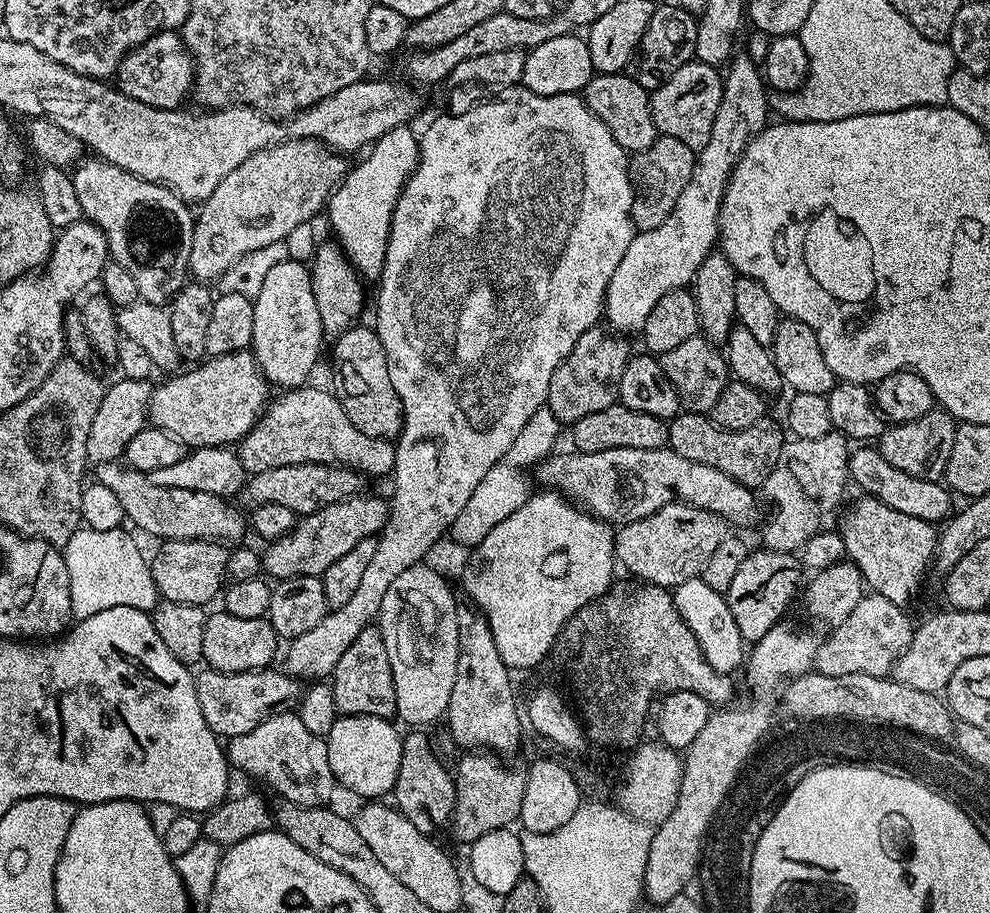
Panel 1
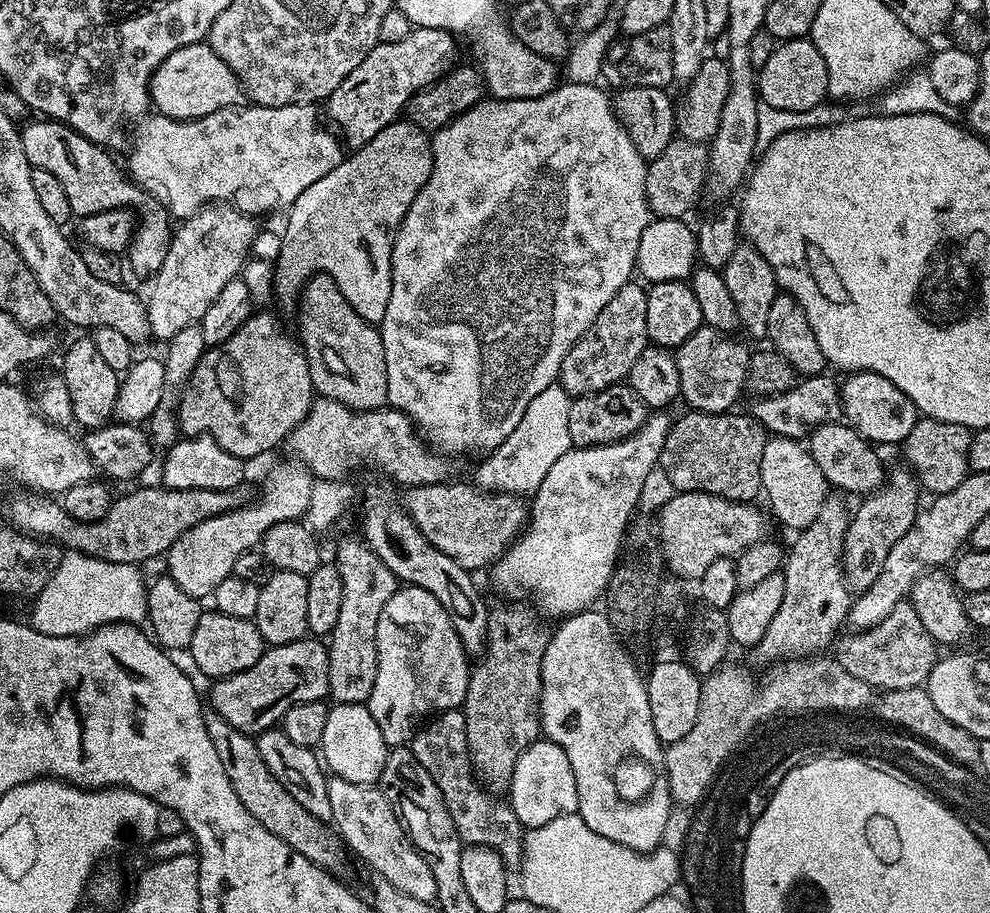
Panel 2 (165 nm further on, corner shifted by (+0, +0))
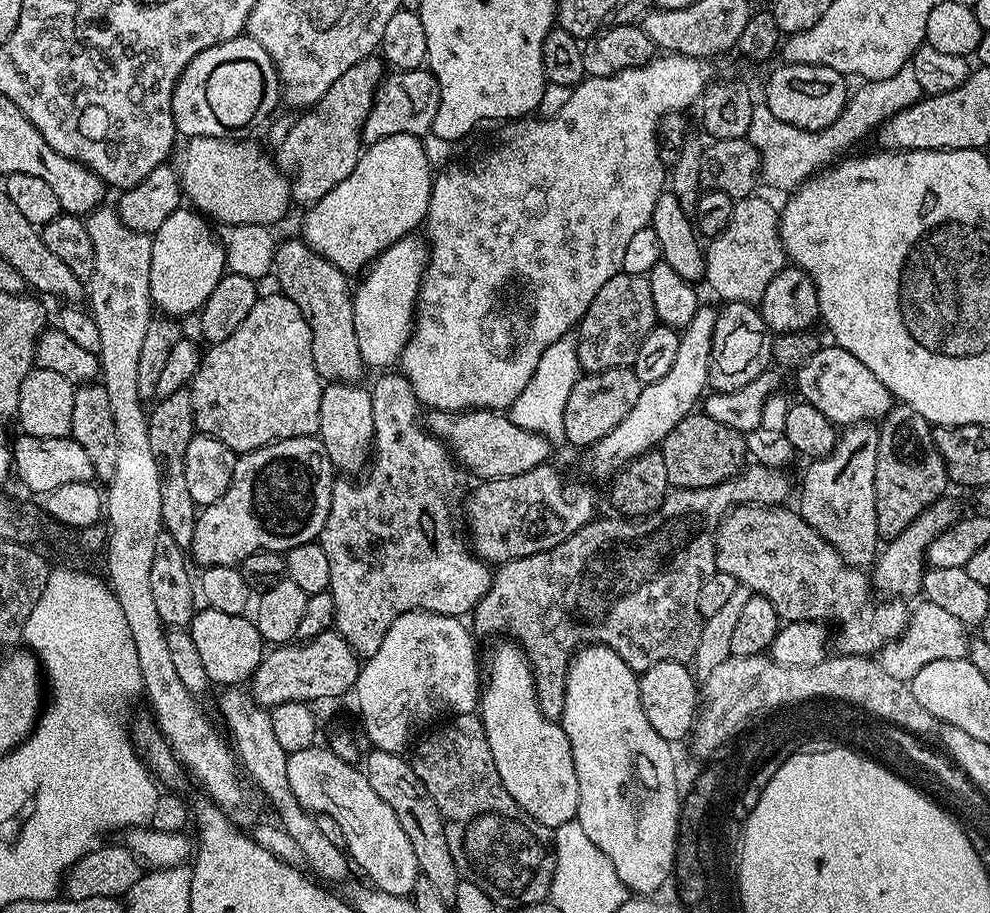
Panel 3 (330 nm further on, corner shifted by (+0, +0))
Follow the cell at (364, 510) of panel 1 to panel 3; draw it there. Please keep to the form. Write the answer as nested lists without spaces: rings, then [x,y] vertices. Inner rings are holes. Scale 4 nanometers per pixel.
[[[551,463],[539,464],[526,474],[518,474],[514,478],[501,480],[485,480],[477,483],[478,486],[473,492],[471,489],[463,505],[462,516],[466,521],[466,536],[470,541],[470,547],[485,564],[499,566],[514,558],[542,554],[542,550],[550,550],[566,542],[570,534],[582,530],[582,526],[586,526],[597,515],[595,494],[584,486],[564,484],[559,470],[552,467]]]

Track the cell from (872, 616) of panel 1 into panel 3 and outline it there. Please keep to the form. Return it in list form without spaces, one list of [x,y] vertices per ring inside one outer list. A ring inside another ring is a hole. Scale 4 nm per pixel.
[[[924,600],[920,602],[917,608],[913,607],[911,609],[908,624],[903,632],[880,649],[878,659],[882,670],[886,670],[886,674],[890,674],[894,678],[910,682],[914,678],[914,674],[918,674],[918,670],[922,670],[922,666],[930,666],[930,662],[965,659],[968,654],[968,642],[970,639],[970,633],[968,632],[969,629],[962,622],[958,622],[958,618],[953,618],[947,610],[941,610],[940,607],[934,606],[934,602]]]

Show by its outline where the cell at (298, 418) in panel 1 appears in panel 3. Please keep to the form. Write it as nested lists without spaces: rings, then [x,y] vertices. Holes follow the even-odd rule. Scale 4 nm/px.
[[[465,410],[462,412],[429,411],[426,416],[426,427],[432,435],[448,448],[456,457],[456,463],[465,473],[472,472],[481,481],[514,478],[526,474],[539,464],[549,463],[553,441],[542,434],[514,426],[511,415],[500,410]]]

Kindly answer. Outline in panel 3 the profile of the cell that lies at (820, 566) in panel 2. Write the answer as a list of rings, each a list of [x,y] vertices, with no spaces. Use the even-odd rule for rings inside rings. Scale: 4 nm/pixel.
[[[875,423],[845,427],[837,435],[832,452],[809,463],[812,465],[805,470],[804,481],[800,484],[800,516],[814,531],[822,534],[822,538],[826,538],[834,550],[838,550],[847,564],[855,568],[867,569],[875,565],[882,544],[874,494],[879,441],[880,433]]]

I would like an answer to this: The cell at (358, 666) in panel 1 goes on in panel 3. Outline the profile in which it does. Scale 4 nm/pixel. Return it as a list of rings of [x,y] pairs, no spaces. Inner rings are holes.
[[[396,370],[377,376],[380,377],[376,385],[370,388],[376,435],[372,439],[370,463],[359,478],[333,479],[330,514],[326,514],[326,526],[318,537],[330,562],[328,591],[334,598],[335,631],[346,638],[361,658],[378,654],[386,630],[407,612],[435,610],[443,616],[467,617],[482,602],[486,590],[490,590],[493,573],[472,551],[462,527],[458,509],[466,496],[464,469],[444,443],[428,431],[422,419],[421,402],[407,378]]]

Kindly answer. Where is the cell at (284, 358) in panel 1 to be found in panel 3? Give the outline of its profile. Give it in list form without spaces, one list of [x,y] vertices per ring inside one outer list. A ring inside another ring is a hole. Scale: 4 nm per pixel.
[[[390,134],[390,138],[382,138],[378,142],[368,144],[358,157],[358,166],[354,171],[326,198],[311,205],[304,216],[304,232],[302,239],[310,245],[322,258],[334,262],[338,270],[346,274],[363,273],[368,265],[381,256],[394,242],[404,236],[413,235],[416,227],[423,225],[428,218],[428,207],[432,197],[432,181],[434,166],[429,162],[421,137],[410,134]]]

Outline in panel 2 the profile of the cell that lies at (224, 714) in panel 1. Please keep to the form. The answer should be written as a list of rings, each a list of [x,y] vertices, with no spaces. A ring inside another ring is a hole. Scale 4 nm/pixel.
[[[305,638],[274,644],[265,647],[264,653],[250,666],[250,670],[242,670],[233,676],[222,676],[215,681],[212,688],[211,711],[217,716],[226,718],[230,726],[249,734],[259,734],[268,729],[275,729],[281,723],[290,710],[290,706],[298,706],[298,702],[314,702],[324,700],[328,696],[330,686],[330,658],[328,657],[328,645],[320,638]]]

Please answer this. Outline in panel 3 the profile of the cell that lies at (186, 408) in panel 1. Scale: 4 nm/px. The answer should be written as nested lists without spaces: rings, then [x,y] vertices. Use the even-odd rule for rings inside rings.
[[[288,296],[257,298],[242,326],[207,350],[190,385],[197,433],[218,438],[237,454],[276,440],[317,435],[322,381],[314,366],[310,326]]]

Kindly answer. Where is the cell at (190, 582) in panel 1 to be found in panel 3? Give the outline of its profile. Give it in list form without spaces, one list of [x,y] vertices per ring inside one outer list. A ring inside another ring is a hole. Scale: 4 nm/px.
[[[299,436],[298,438],[276,440],[273,444],[267,444],[265,448],[243,453],[234,466],[234,478],[230,478],[230,486],[226,490],[226,494],[222,494],[222,498],[218,498],[218,502],[205,504],[199,509],[196,525],[194,526],[194,542],[190,549],[191,559],[195,563],[197,560],[201,569],[210,566],[238,566],[250,554],[258,554],[258,550],[274,550],[275,552],[285,553],[289,552],[294,546],[313,543],[319,537],[320,531],[326,526],[326,514],[330,514],[333,479],[334,469],[330,458],[326,454],[326,446],[322,446],[322,442],[316,436]]]

